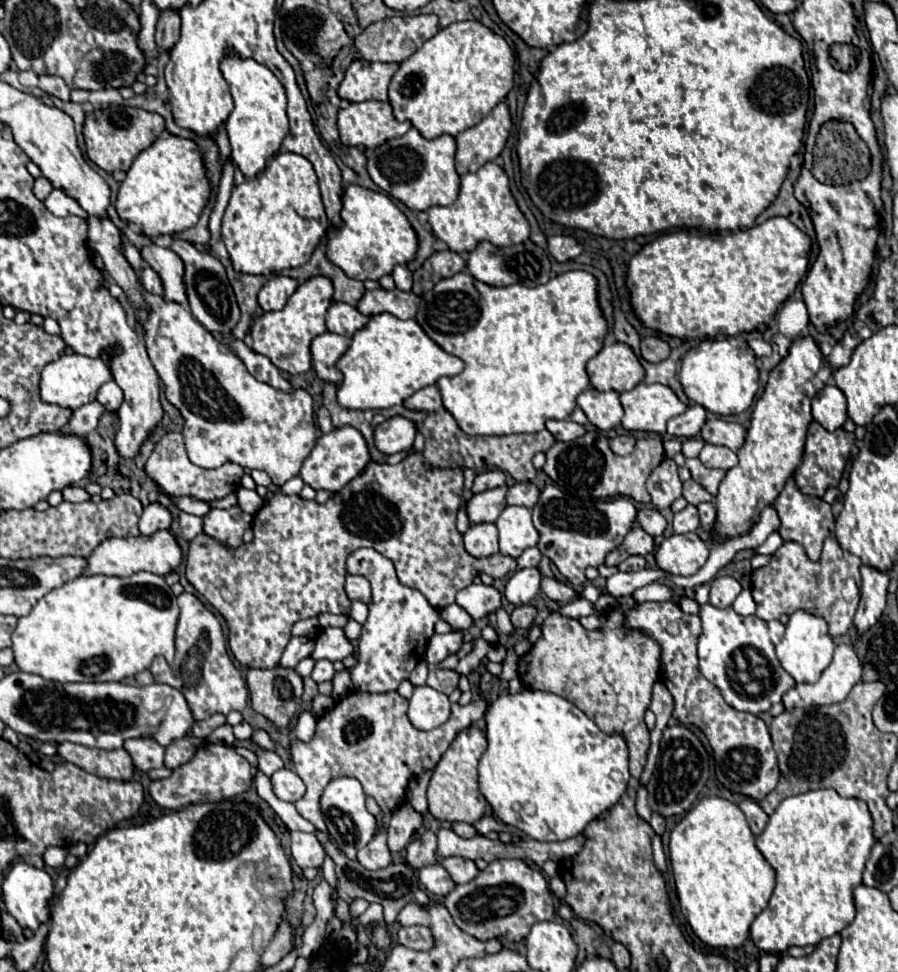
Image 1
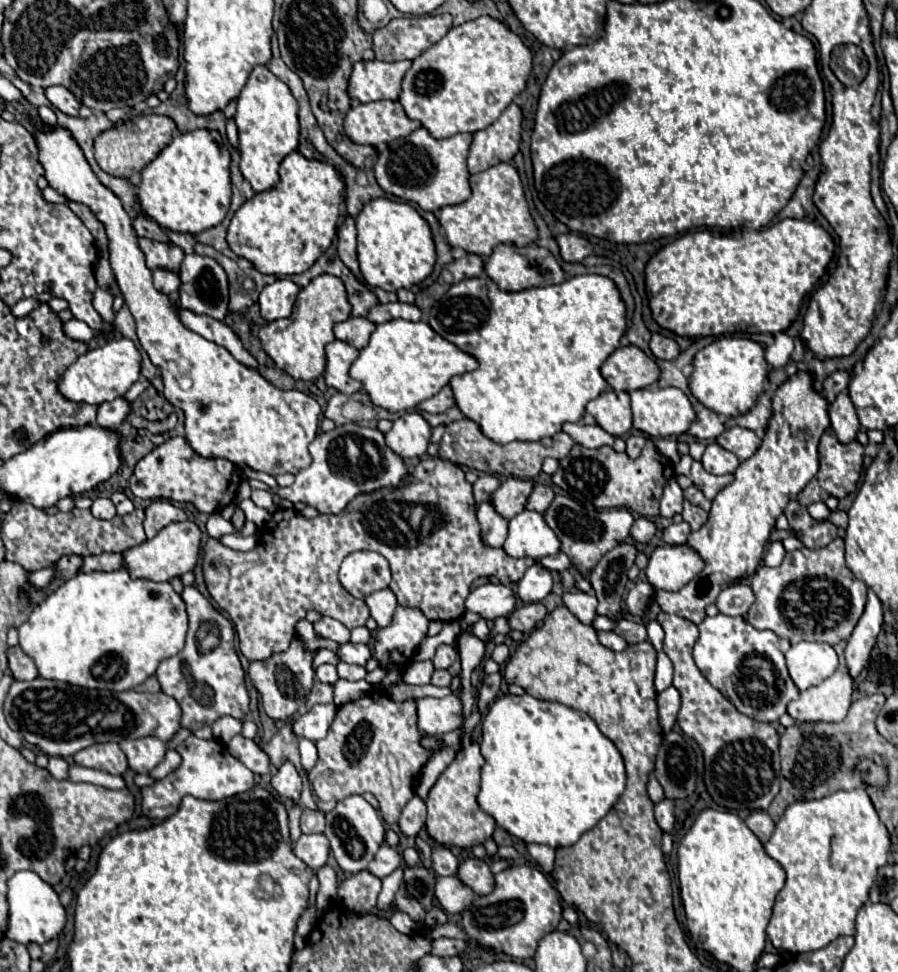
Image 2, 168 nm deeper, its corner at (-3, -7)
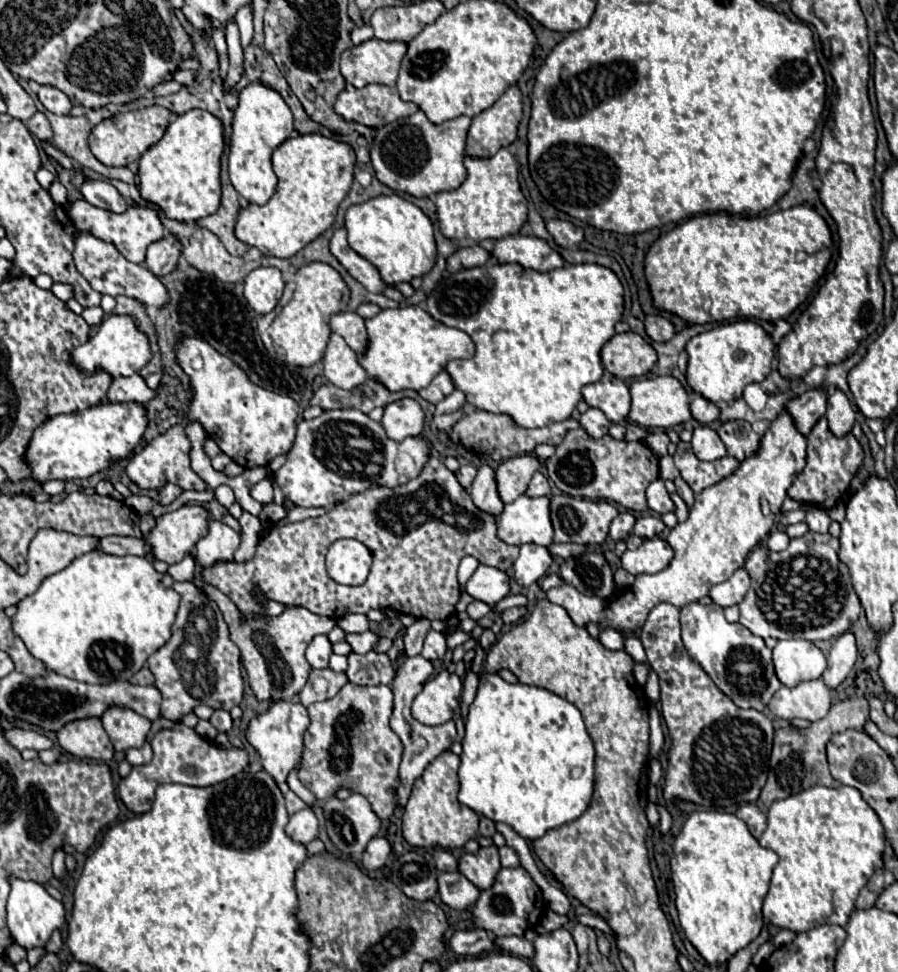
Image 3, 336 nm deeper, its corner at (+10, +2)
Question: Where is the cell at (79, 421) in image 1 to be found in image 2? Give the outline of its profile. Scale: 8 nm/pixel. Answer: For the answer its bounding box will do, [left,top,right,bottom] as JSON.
[96,396,132,428]

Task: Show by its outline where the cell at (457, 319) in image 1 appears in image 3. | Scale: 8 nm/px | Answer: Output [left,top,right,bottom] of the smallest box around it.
[425,263,623,427]

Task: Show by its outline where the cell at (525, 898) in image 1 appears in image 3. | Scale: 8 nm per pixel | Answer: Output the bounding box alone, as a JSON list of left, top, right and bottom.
[471,865,543,937]

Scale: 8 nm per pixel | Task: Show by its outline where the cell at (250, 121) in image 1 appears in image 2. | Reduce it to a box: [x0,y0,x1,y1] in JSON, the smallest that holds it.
[236,66,298,192]

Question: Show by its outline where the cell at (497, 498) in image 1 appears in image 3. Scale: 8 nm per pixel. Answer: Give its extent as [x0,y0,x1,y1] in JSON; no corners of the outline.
[495,455,539,503]

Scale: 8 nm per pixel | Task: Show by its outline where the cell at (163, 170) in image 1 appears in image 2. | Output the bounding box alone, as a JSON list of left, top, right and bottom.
[138,130,230,234]

